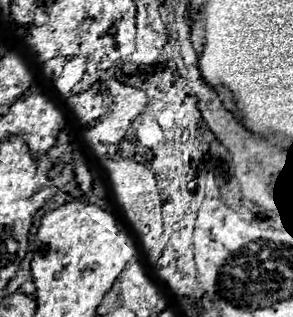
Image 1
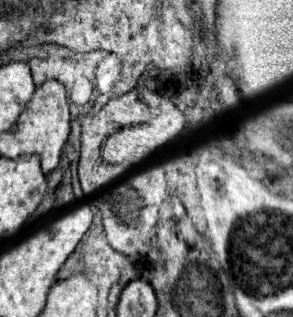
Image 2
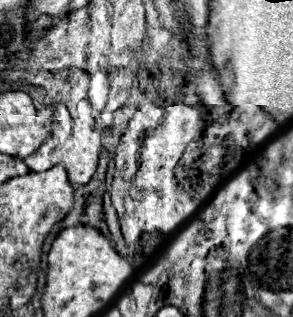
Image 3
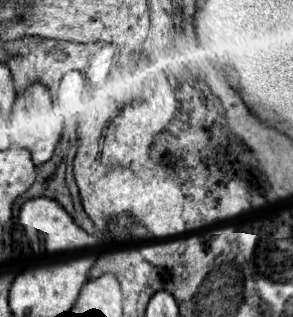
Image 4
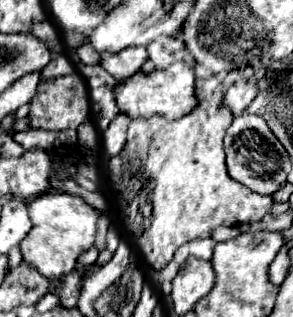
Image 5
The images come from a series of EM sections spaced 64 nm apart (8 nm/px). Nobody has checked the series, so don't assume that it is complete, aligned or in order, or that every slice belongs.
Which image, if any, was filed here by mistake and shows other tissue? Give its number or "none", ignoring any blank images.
5

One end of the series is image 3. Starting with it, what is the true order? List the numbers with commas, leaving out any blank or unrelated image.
3, 4, 2, 1

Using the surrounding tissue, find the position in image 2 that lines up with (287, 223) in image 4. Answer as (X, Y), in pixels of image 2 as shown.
(280, 233)

